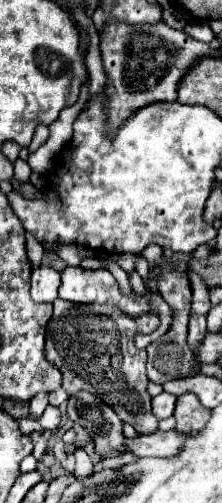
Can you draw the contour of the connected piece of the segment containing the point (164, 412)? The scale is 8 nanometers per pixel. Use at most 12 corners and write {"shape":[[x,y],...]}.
{"shape":[[167,392],[151,402],[153,414],[159,420],[169,418],[175,410],[177,396]]}

